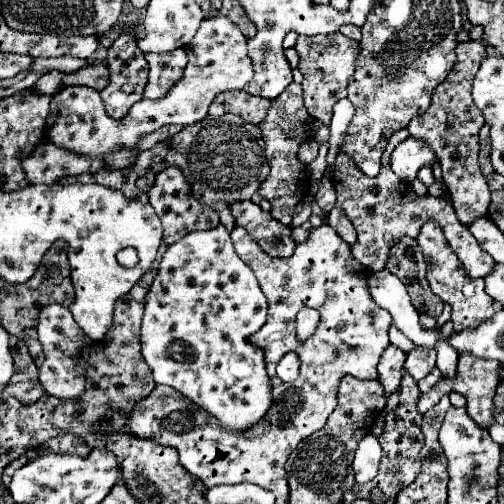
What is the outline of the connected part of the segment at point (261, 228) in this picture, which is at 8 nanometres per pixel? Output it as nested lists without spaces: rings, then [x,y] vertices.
[[[236,201],[230,205],[236,225],[244,227],[250,237],[272,257],[290,257],[294,253],[292,227],[282,225],[270,213],[264,213],[252,201]]]

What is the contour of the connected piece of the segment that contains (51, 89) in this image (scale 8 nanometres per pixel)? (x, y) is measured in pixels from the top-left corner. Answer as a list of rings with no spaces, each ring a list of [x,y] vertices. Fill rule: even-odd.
[[[50,71],[48,75],[44,75],[44,77],[40,77],[40,79],[36,81],[36,85],[32,87],[32,91],[42,93],[42,95],[52,95],[52,93],[56,93],[56,91],[60,89],[62,79],[64,79],[64,73],[60,73],[60,71]]]

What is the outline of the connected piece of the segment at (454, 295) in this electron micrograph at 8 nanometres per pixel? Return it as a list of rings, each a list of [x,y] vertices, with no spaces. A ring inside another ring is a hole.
[[[428,219],[422,225],[420,235],[416,237],[416,241],[420,243],[422,253],[426,257],[426,263],[428,263],[430,289],[442,301],[452,305],[452,323],[454,323],[456,331],[460,331],[464,327],[476,327],[476,325],[480,325],[480,321],[486,321],[488,317],[492,317],[494,313],[498,313],[502,309],[502,305],[484,291],[484,279],[470,279],[464,273],[464,265],[458,261],[458,257],[448,247],[448,243],[444,239],[444,233],[442,233],[440,225],[434,219]]]

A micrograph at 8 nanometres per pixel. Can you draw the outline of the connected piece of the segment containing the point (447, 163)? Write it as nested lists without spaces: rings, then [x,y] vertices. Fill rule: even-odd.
[[[478,41],[458,43],[458,47],[456,47],[458,61],[452,67],[450,75],[434,89],[428,111],[414,117],[406,127],[410,137],[428,145],[436,153],[436,157],[442,165],[442,179],[444,179],[444,185],[448,187],[450,201],[456,209],[456,215],[460,217],[460,221],[464,225],[472,223],[472,219],[478,215],[486,215],[491,201],[486,179],[478,167],[478,133],[484,127],[484,121],[482,121],[482,113],[480,113],[480,109],[476,109],[476,105],[472,101],[472,93],[470,93],[472,79],[480,67],[484,53],[486,53],[486,47]]]

